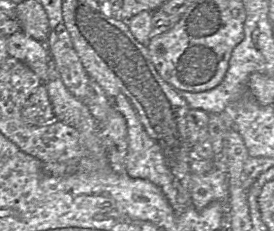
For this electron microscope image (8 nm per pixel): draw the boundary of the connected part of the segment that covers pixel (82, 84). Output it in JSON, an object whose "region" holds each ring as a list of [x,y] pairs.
{"region":[[[60,23],[51,31],[46,47],[66,88],[74,97],[86,102],[89,99],[90,77],[84,69],[64,23]]]}

